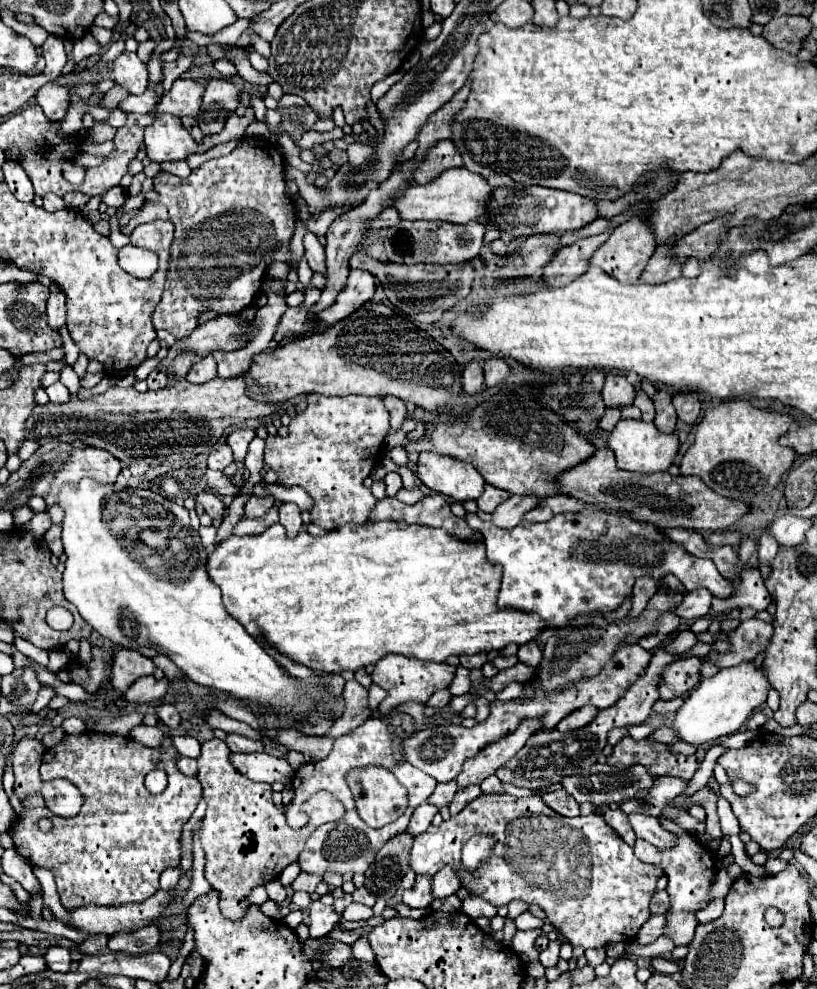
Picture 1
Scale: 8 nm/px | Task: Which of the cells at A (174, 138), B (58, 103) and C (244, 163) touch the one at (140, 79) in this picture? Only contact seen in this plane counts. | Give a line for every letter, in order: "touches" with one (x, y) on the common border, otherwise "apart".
A: apart
B: apart
C: apart

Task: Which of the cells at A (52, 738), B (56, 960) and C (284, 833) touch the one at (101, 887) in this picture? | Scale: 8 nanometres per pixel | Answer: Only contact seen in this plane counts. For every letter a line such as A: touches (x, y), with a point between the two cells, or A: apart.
A: touches (57, 743)
B: apart
C: touches (200, 785)

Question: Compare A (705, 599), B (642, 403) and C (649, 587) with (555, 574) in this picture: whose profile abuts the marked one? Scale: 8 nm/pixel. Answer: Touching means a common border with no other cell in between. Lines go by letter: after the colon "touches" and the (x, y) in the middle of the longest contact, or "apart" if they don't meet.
A: touches (702, 587)
B: apart
C: touches (643, 577)

